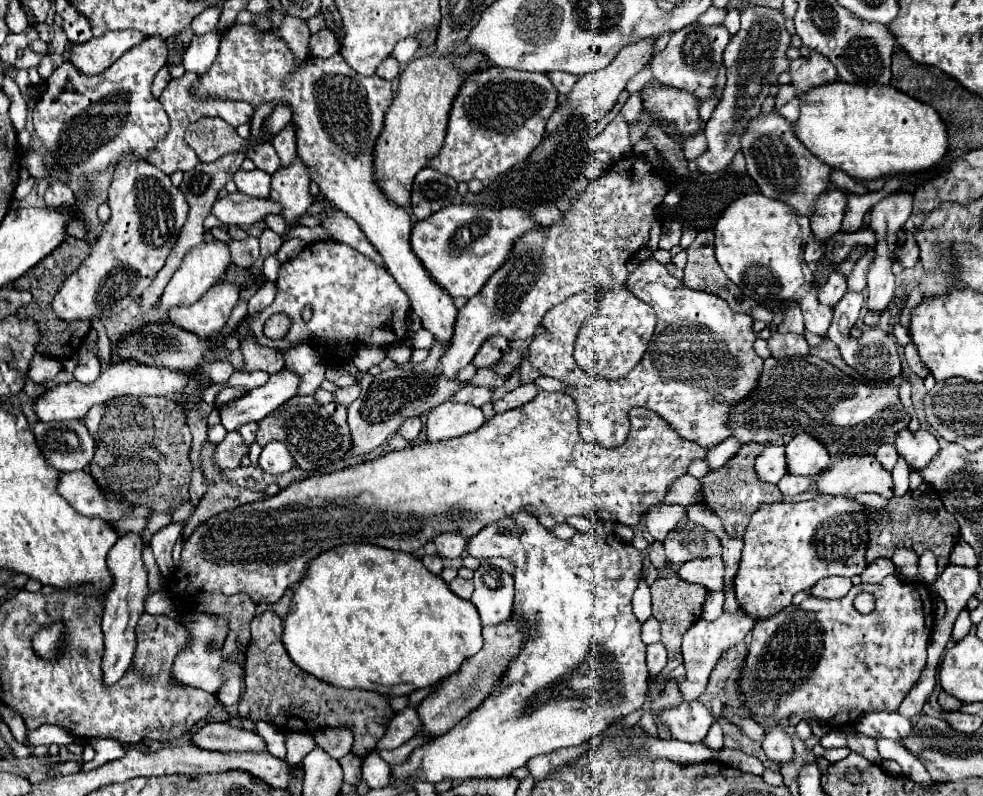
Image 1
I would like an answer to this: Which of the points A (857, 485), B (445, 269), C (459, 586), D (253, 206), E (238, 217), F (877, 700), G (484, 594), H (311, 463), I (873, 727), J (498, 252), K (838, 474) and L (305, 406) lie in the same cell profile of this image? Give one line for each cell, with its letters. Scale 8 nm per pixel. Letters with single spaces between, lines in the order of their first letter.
A K
B J
C
D E
F
G
H L
I

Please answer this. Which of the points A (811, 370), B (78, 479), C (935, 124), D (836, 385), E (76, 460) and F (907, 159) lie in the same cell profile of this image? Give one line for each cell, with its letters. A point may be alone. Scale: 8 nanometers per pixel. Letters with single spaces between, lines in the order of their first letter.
A D
B
C F
E

